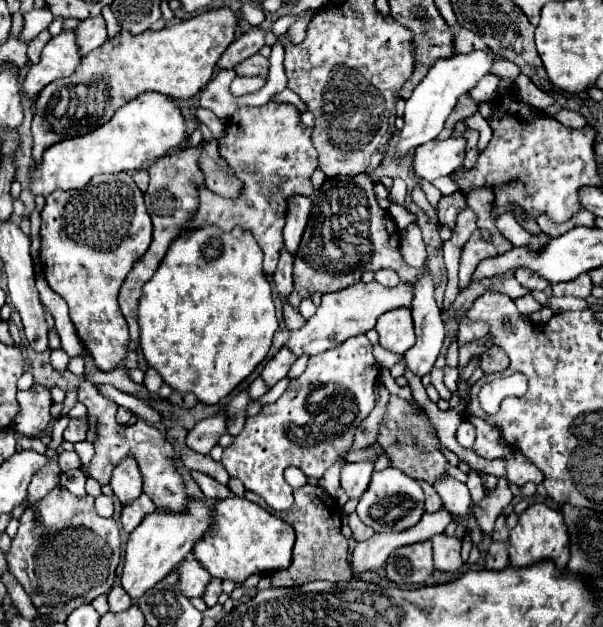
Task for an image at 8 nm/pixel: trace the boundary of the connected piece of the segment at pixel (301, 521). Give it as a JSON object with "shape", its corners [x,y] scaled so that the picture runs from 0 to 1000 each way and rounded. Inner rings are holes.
{"shape":[[[501,775],[488,781],[488,807],[461,820],[448,813],[454,823],[468,826],[471,833],[484,836],[491,845],[491,868],[484,884],[484,903],[474,909],[461,909],[448,915],[454,938],[484,938],[517,925],[544,925],[544,928],[567,928],[584,922],[580,896],[577,896],[577,861],[564,848],[564,807],[557,794],[537,785],[531,775]]]}

